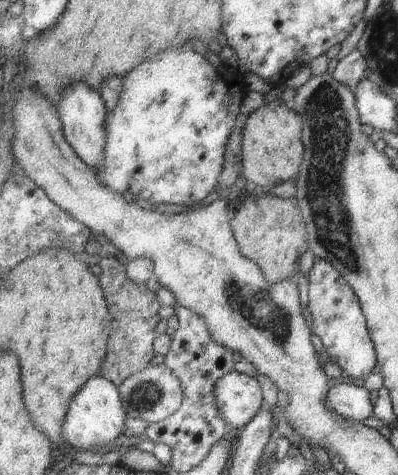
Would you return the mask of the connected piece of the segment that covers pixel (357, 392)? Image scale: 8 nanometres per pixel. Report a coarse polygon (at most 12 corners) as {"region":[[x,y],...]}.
{"region":[[360,383],[331,386],[327,404],[354,421],[373,416],[371,392]]}

